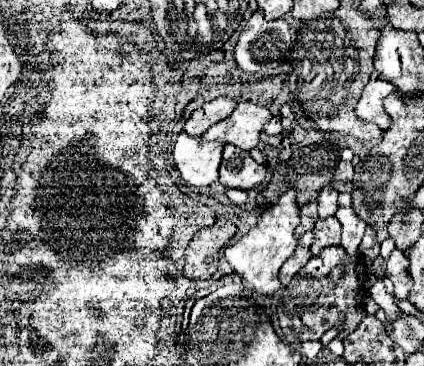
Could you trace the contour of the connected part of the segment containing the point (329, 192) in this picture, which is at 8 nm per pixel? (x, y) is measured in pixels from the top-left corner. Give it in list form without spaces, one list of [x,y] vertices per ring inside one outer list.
[[[324,186],[318,196],[318,216],[330,218],[338,210],[338,192],[332,186]]]

